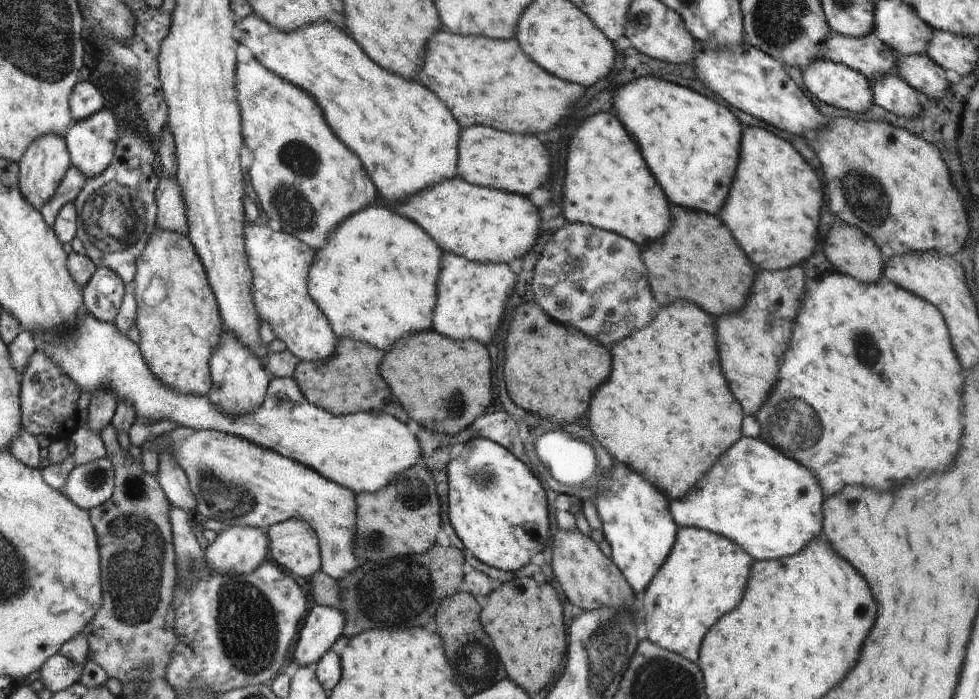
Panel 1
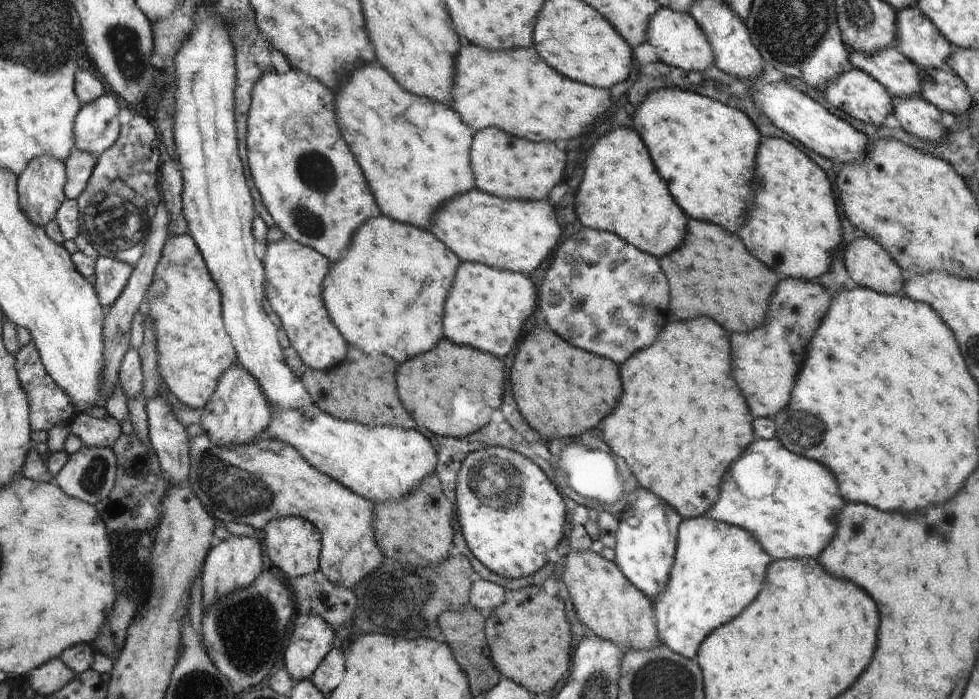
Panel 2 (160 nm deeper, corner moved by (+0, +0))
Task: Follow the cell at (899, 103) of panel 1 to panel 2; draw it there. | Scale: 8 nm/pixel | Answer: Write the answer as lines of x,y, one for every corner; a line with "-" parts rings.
920,95
895,99
893,115
906,132
929,143
940,142
947,134
940,110

